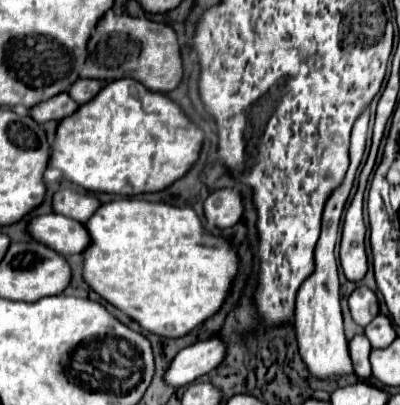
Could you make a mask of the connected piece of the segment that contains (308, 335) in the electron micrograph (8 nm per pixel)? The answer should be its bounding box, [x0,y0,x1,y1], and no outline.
[296,106,370,378]

